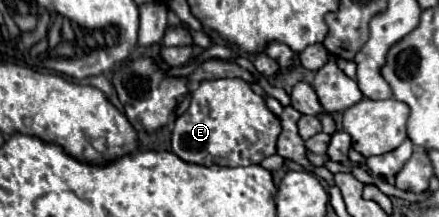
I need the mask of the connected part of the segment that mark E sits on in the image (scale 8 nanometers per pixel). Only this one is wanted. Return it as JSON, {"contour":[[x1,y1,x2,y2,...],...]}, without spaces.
{"contour":[[241,78,203,80,191,96,191,106,177,118,173,128,173,152,201,166,249,166,273,156,277,136,281,132,279,118,267,108,265,100]]}

